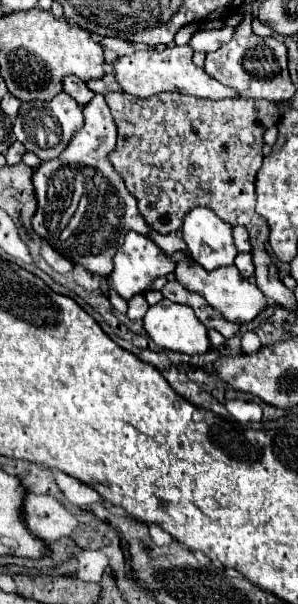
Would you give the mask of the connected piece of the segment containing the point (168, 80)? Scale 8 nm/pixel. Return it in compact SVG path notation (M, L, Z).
M189 44L165 48L163 52L157 50L133 52L131 56L119 58L113 64L113 68L115 68L115 78L121 84L123 92L139 98L149 98L161 92L179 92L179 94L189 94L199 98L237 98L239 96L239 92L233 92L233 88L223 86L221 82L211 78L203 68L197 68L193 64L193 48Z

